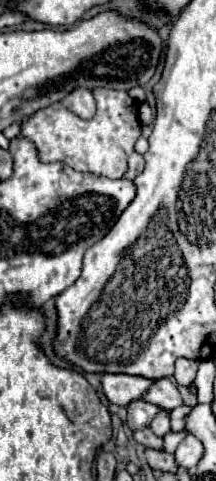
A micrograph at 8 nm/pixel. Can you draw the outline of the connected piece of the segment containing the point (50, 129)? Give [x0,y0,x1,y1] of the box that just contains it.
[21,90,141,178]

